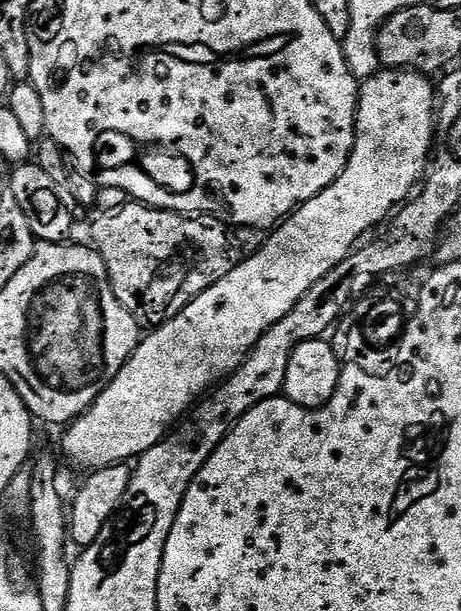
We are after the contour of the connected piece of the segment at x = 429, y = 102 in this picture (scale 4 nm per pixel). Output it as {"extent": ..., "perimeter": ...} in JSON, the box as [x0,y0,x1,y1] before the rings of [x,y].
{"extent":[64,70,438,470],"perimeter":[[[381,70],[359,85],[356,141],[342,174],[333,184],[326,186],[326,190],[301,204],[256,252],[245,255],[240,260],[241,264],[239,261],[230,269],[222,282],[214,282],[210,290],[198,294],[198,298],[189,302],[175,318],[153,327],[149,331],[152,333],[141,339],[114,382],[102,390],[90,408],[67,425],[64,452],[78,467],[95,470],[132,462],[163,440],[173,425],[209,389],[219,385],[243,364],[252,347],[264,337],[270,326],[286,318],[286,314],[298,306],[301,298],[315,284],[332,275],[332,271],[349,256],[350,250],[369,235],[367,232],[371,228],[379,229],[379,224],[384,219],[385,223],[413,195],[414,189],[425,179],[434,152],[434,113],[438,100],[434,95],[434,84],[428,80],[431,79],[425,73],[415,70]]]}

